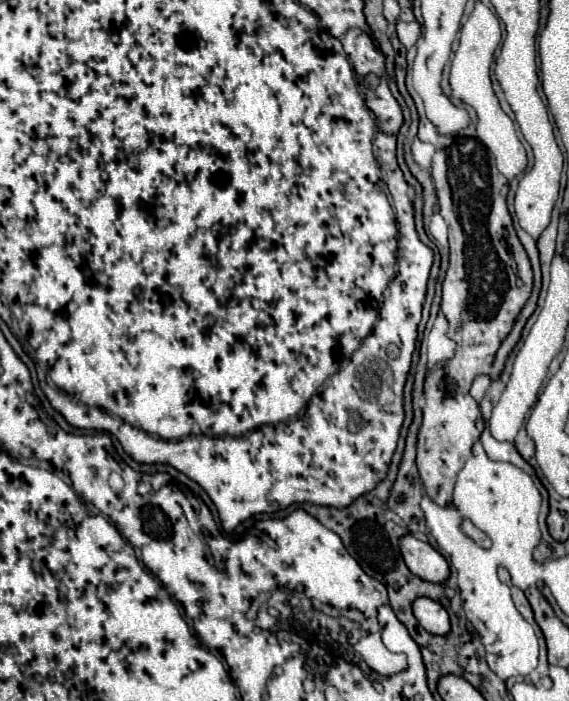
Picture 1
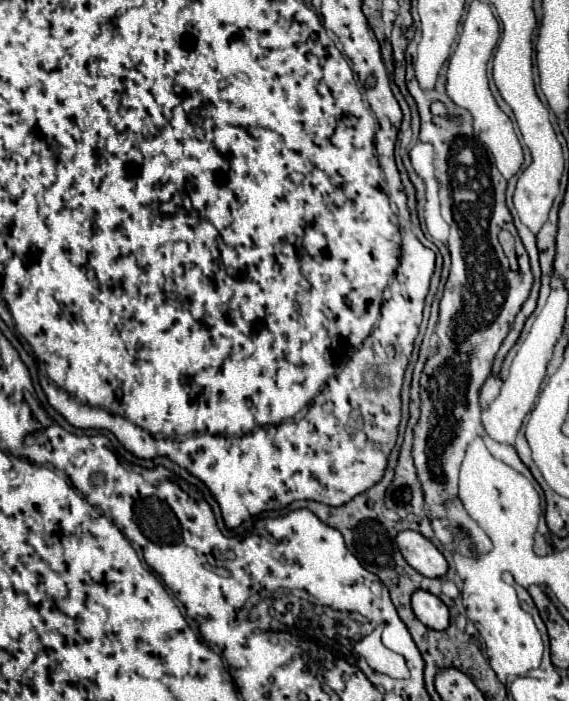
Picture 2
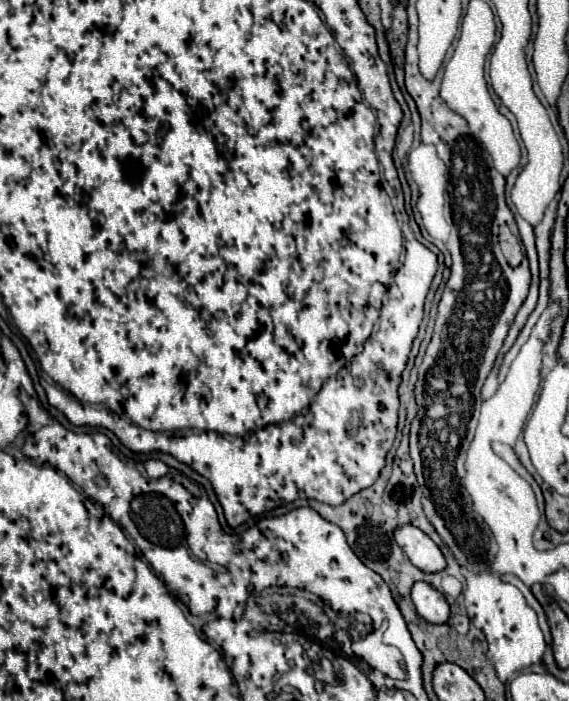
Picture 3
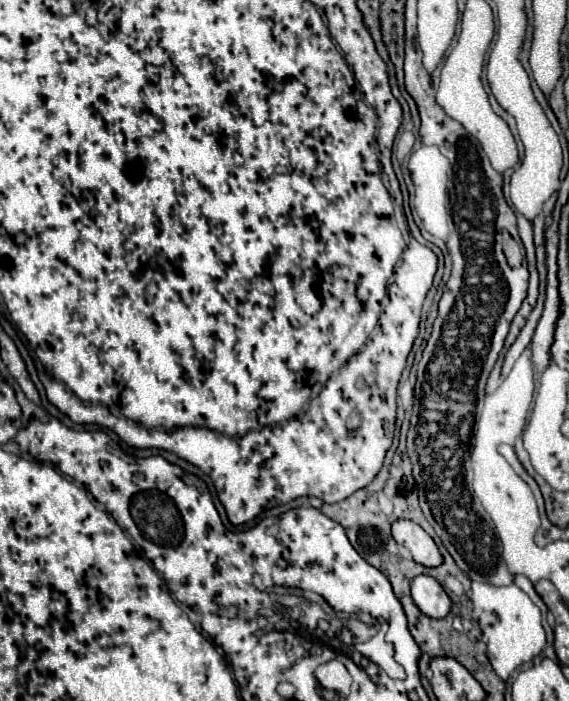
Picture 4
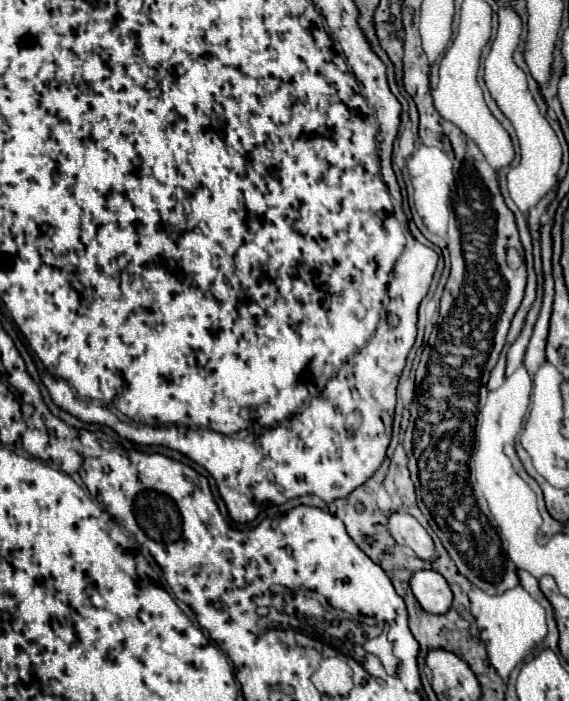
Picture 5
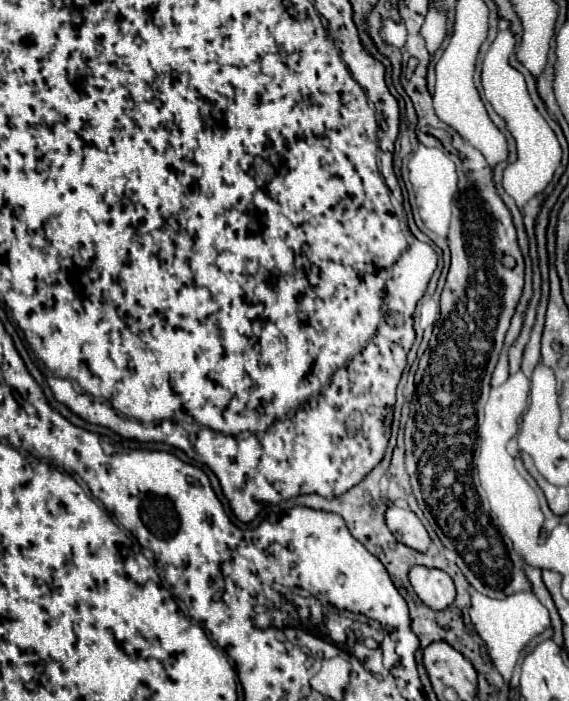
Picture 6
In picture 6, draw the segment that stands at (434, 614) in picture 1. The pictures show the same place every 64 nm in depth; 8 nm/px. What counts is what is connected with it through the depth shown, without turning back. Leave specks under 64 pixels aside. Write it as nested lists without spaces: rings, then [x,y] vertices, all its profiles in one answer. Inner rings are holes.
[[[416,566],[410,572],[410,584],[416,596],[432,610],[444,610],[454,602],[456,596],[454,582],[442,570]]]

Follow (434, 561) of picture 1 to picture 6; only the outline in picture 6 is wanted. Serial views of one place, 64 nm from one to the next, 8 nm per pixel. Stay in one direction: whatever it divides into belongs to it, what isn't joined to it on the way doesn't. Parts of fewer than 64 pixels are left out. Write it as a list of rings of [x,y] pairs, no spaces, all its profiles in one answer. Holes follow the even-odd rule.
[[[394,504],[388,506],[386,524],[398,542],[414,548],[416,552],[426,554],[426,550],[430,546],[430,536],[412,510],[404,510]]]

